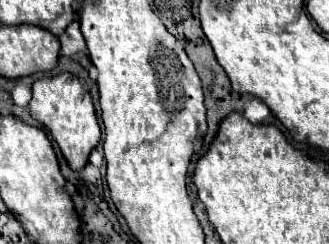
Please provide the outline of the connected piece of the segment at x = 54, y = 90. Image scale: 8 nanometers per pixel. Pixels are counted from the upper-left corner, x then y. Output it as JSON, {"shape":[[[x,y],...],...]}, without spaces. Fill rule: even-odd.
{"shape":[[[71,74],[45,76],[45,78],[35,80],[33,98],[29,102],[29,112],[37,122],[41,122],[49,130],[53,140],[59,144],[67,164],[73,170],[81,170],[87,164],[91,150],[101,140],[101,128],[99,128],[99,122],[95,116],[95,108],[93,108],[89,92],[83,88],[83,84]]]}

